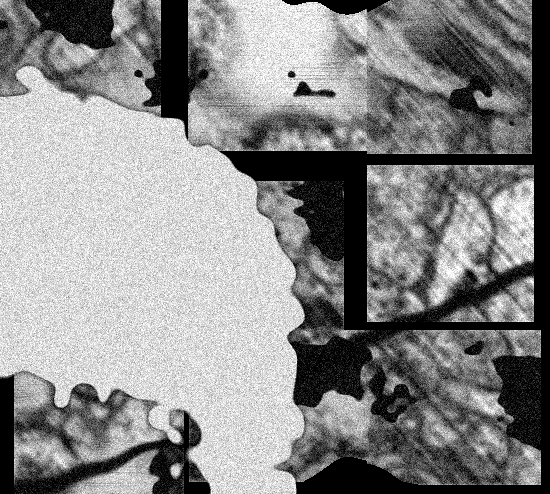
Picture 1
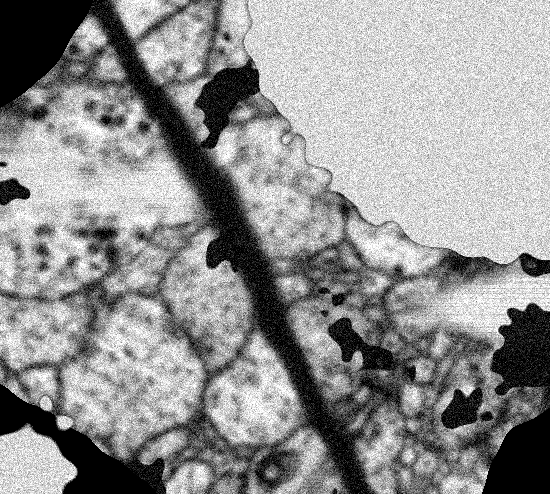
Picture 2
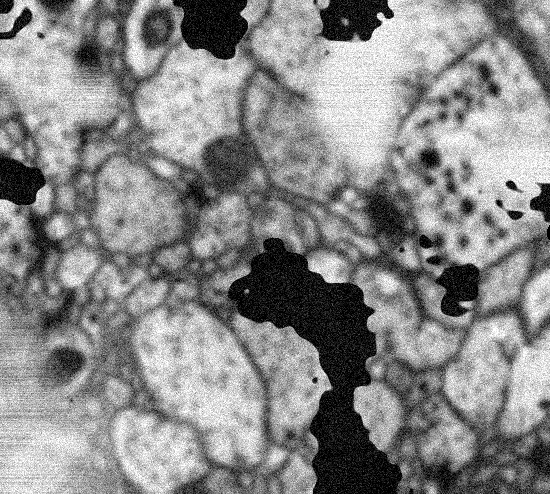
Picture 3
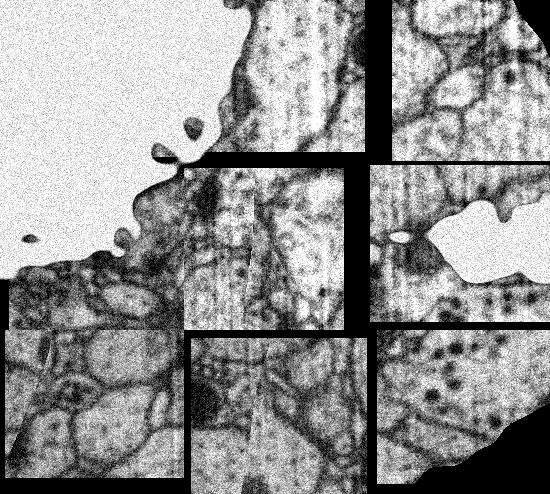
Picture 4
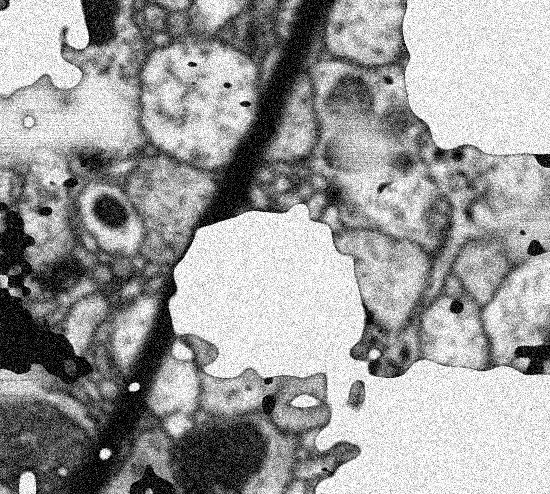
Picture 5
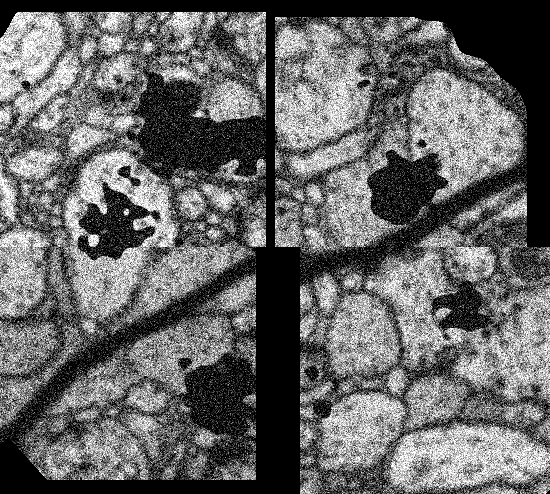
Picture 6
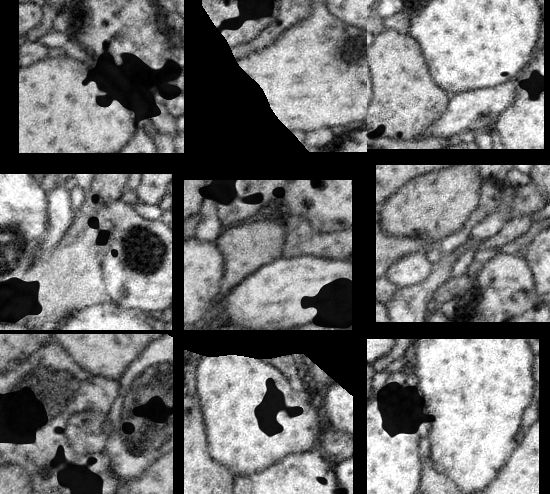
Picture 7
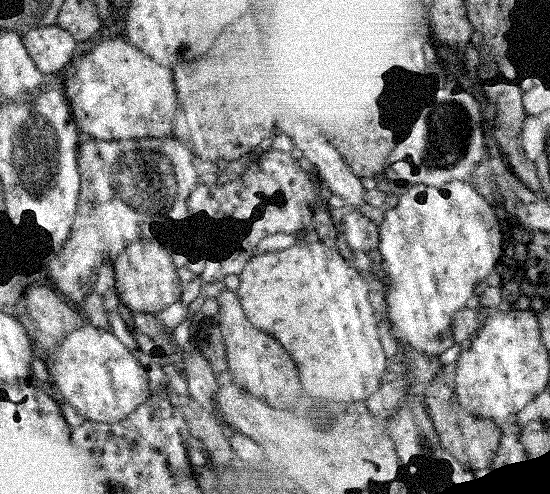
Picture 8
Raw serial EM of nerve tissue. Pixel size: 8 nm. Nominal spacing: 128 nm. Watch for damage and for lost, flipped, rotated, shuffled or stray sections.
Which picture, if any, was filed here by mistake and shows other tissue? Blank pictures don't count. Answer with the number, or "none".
1

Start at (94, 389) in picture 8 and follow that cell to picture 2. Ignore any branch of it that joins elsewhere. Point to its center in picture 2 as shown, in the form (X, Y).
(175, 47)

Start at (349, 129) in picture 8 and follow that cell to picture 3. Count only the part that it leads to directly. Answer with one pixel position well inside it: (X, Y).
(135, 212)

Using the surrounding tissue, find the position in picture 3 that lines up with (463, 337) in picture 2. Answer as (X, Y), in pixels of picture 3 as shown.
(33, 275)

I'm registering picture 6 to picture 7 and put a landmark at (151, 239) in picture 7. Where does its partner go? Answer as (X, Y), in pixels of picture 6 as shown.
(182, 80)

